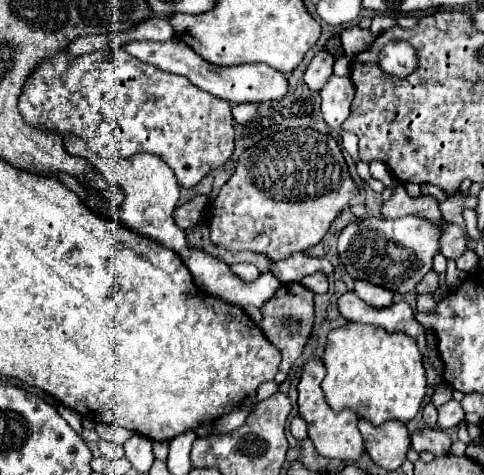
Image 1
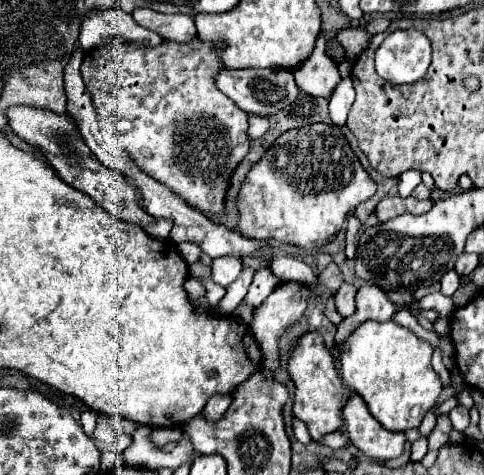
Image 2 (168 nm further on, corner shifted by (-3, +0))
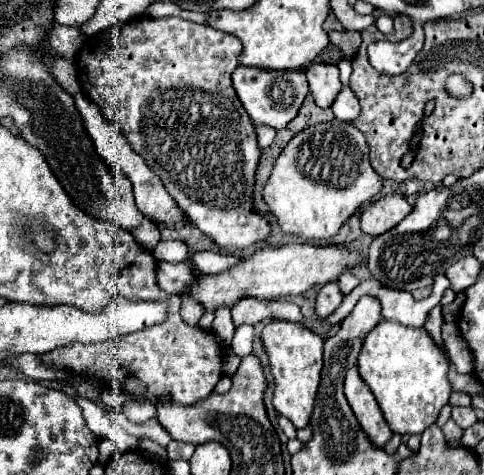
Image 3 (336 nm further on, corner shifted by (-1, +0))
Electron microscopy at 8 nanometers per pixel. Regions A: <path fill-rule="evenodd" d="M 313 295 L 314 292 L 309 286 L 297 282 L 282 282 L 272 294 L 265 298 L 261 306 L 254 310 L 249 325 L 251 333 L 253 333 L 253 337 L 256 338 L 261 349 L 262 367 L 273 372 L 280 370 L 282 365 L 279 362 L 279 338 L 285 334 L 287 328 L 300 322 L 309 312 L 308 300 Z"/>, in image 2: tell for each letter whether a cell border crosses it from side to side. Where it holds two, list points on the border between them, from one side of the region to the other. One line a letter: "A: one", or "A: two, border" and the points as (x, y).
A: one

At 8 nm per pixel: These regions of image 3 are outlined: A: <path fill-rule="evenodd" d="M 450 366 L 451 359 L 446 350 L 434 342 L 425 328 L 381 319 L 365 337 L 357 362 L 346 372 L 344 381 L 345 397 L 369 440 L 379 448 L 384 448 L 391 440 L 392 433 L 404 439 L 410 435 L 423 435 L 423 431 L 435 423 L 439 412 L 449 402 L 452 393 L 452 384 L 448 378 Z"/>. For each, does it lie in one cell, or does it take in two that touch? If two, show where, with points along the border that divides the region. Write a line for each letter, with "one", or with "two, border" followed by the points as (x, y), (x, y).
A: two, border (356, 362), (358, 374), (372, 392), (382, 411), (382, 416), (392, 432)

